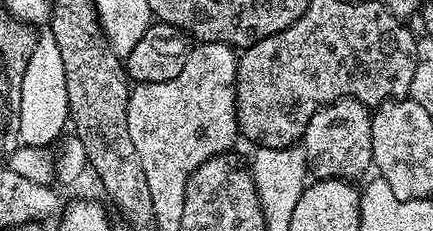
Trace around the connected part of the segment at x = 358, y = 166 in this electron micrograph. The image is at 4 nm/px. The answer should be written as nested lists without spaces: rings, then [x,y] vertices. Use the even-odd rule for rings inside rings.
[[[344,97],[329,105],[321,105],[306,123],[302,138],[302,153],[306,165],[312,168],[312,177],[325,181],[355,182],[372,164],[372,113],[369,106],[363,105],[352,97]]]

